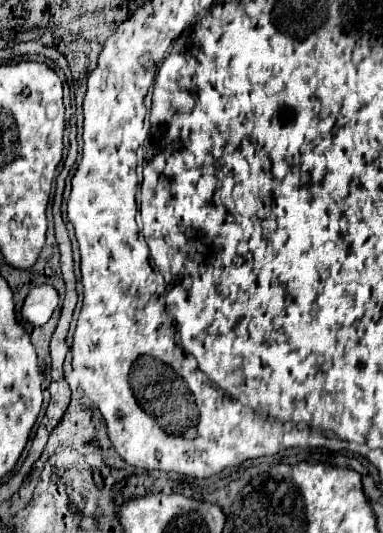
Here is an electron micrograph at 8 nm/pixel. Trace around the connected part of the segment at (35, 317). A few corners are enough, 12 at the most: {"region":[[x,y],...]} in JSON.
{"region":[[52,285],[28,293],[22,319],[40,327],[52,317],[58,293]]}

